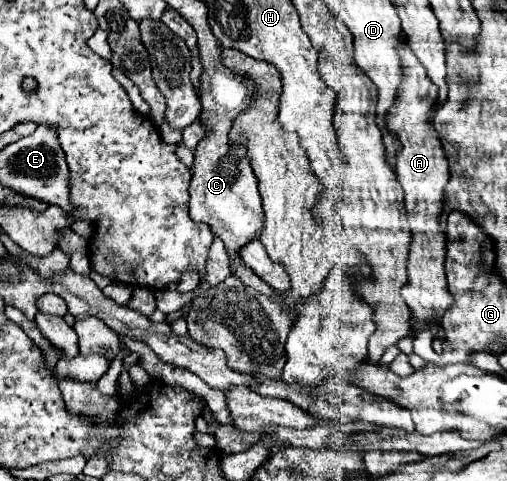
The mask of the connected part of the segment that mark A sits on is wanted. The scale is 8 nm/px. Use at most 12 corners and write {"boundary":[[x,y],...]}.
{"boundary":[[409,46],[389,130],[409,210],[443,212],[449,166],[431,124],[437,86]]}

